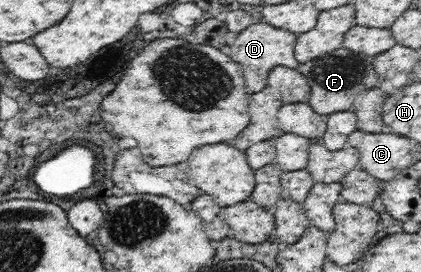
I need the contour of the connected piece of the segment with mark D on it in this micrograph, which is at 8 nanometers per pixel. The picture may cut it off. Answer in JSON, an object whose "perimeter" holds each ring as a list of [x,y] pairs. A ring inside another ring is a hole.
{"perimeter":[[[263,22],[253,24],[231,36],[229,56],[243,69],[245,88],[250,95],[261,92],[266,87],[272,68],[284,66],[296,69],[299,66],[300,62],[294,57],[294,46],[298,35]]]}

